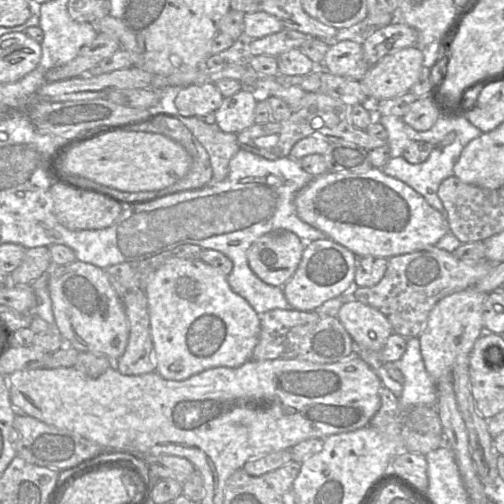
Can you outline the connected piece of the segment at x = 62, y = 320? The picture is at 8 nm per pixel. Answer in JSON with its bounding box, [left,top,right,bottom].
[48,261,129,361]

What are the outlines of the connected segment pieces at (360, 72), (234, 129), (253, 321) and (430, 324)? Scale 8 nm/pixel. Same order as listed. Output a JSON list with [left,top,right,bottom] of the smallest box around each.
[[317,37,370,81],[214,88,257,133],[145,258,260,381],[418,286,487,382]]

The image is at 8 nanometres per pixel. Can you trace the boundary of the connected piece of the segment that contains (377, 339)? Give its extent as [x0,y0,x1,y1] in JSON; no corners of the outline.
[337,299,394,351]

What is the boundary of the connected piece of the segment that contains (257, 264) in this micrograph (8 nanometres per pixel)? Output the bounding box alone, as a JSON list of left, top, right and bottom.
[247,229,304,286]

